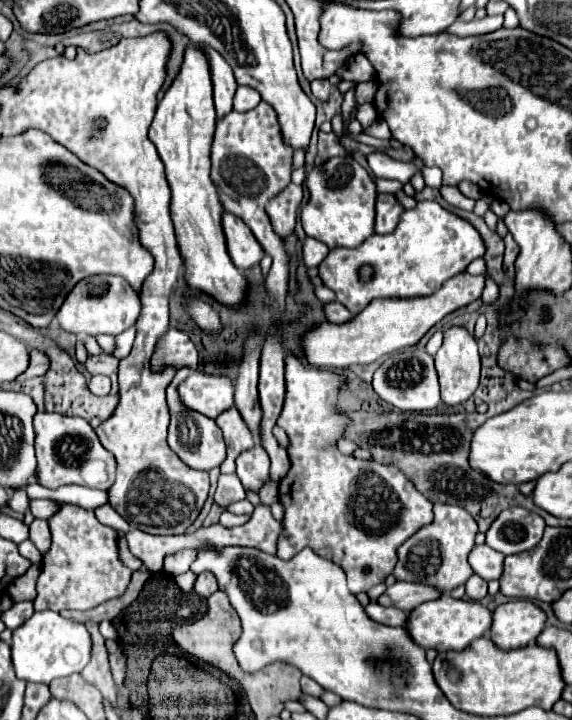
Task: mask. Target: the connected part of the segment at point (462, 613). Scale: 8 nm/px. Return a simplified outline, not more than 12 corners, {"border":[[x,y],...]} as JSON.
{"border":[[450,594],[414,608],[404,630],[424,650],[464,650],[492,614]]}

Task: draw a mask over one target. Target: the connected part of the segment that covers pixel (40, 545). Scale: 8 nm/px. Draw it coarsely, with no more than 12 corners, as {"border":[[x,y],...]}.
{"border":[[46,520],[30,524],[34,546],[44,554],[50,544],[50,532]]}

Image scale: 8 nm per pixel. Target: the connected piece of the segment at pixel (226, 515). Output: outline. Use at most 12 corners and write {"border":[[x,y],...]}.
{"border":[[224,510],[220,516],[222,526],[240,526],[250,516],[236,516]]}

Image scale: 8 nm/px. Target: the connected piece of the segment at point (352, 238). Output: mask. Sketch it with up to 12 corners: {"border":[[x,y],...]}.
{"border":[[352,154],[306,180],[304,232],[328,248],[374,234],[376,184]]}

